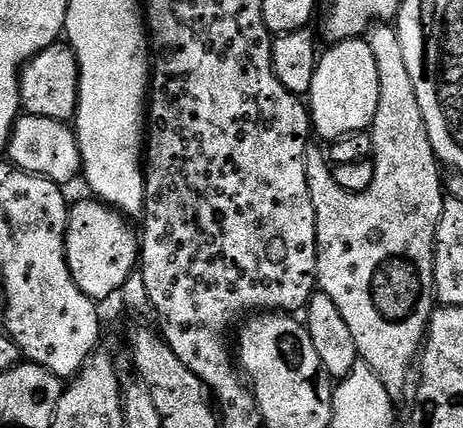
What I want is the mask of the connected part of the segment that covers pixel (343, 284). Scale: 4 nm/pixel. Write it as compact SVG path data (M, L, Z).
M378 23L369 30L367 40L371 47L371 55L375 55L375 68L379 71L379 107L375 111L375 119L371 126L373 137L373 154L371 160L374 165L374 182L365 193L356 193L354 197L315 197L311 196L311 203L317 201L315 215L317 216L317 284L320 292L326 293L339 307L351 335L355 338L357 356L364 364L370 365L379 375L381 382L387 387L387 391L394 399L401 399L405 388L409 385L409 372L414 372L415 362L422 352L425 339L429 331L429 320L433 317L435 308L435 263L433 254L437 244L437 226L441 224L442 217L446 216L445 201L447 193L443 188L442 166L433 154L431 139L427 135L427 127L423 119L423 111L419 107L419 95L415 95L415 83L411 83L411 75L407 72L407 63L403 59L403 43L399 43L399 35L396 28L389 23Z

